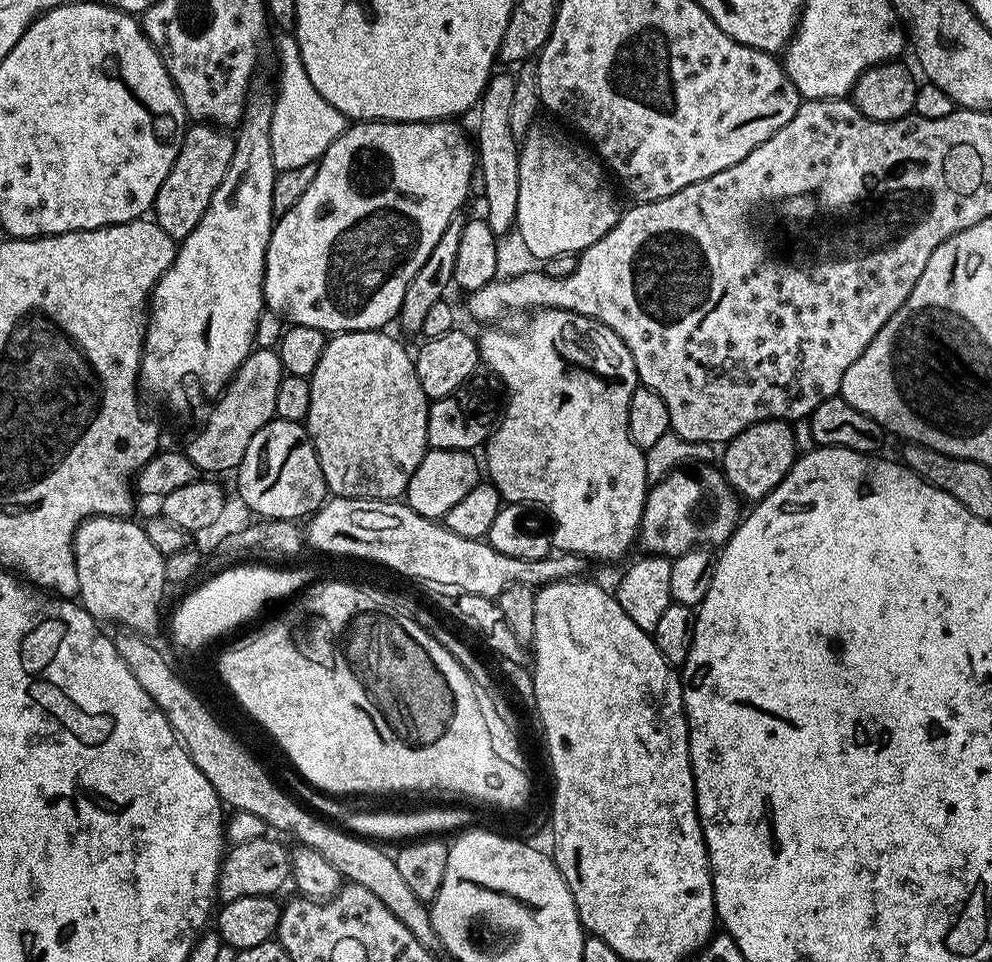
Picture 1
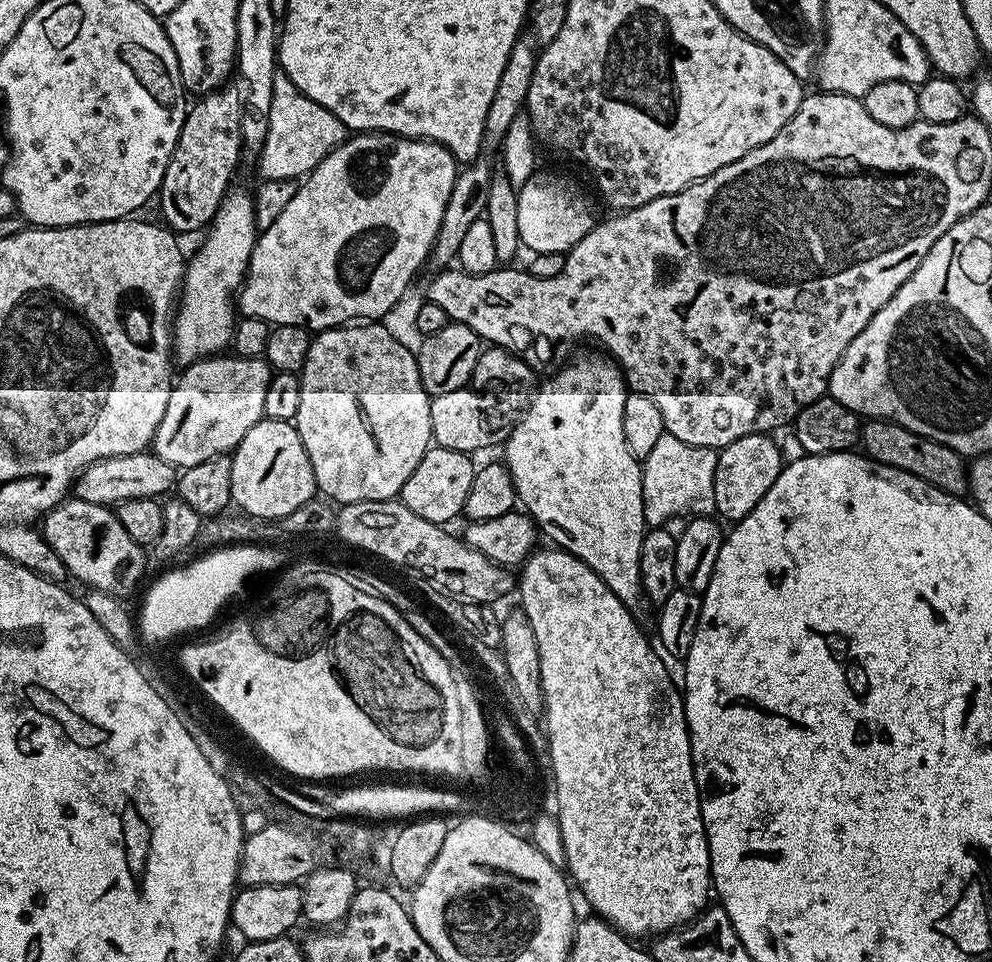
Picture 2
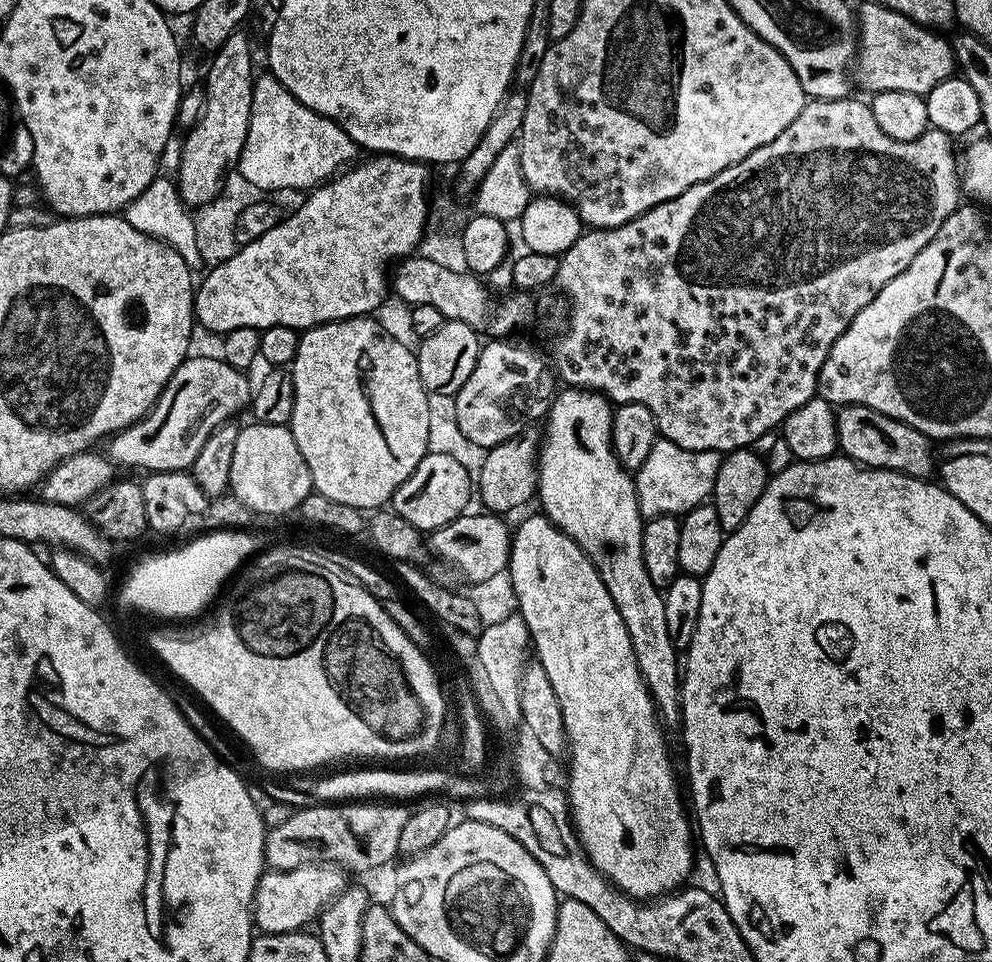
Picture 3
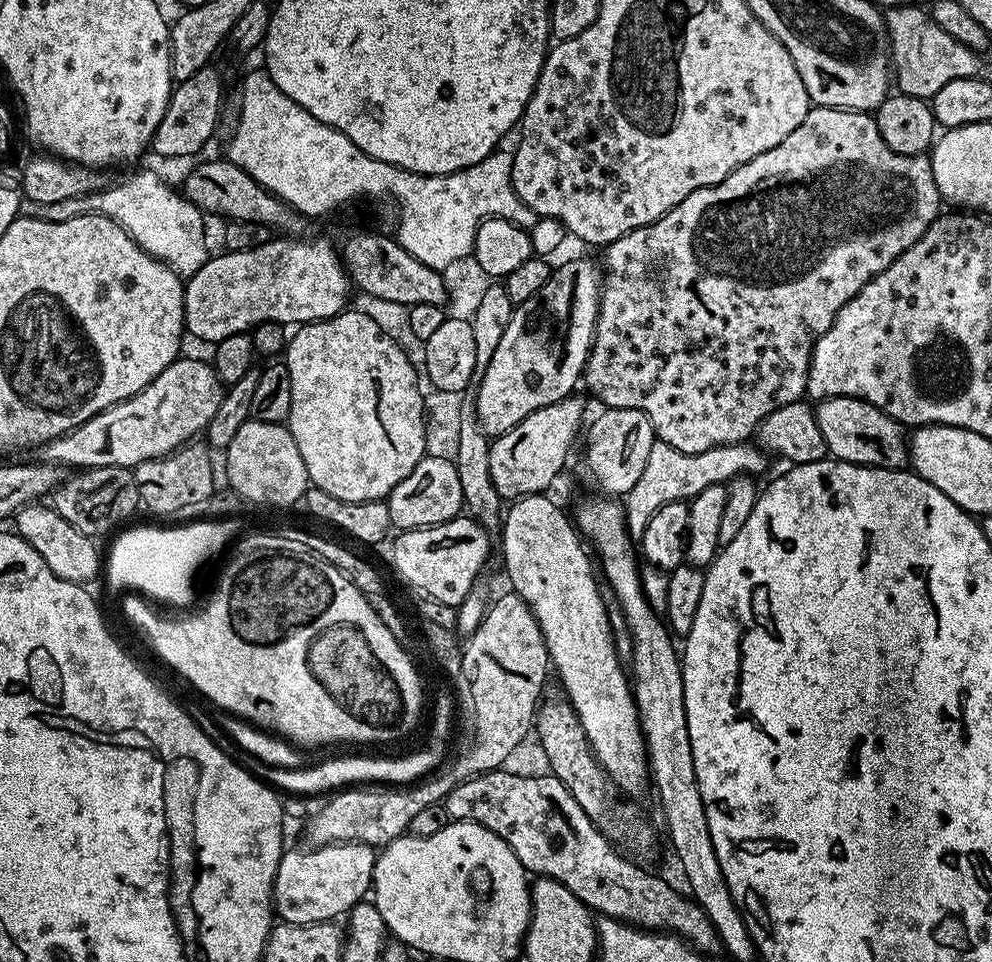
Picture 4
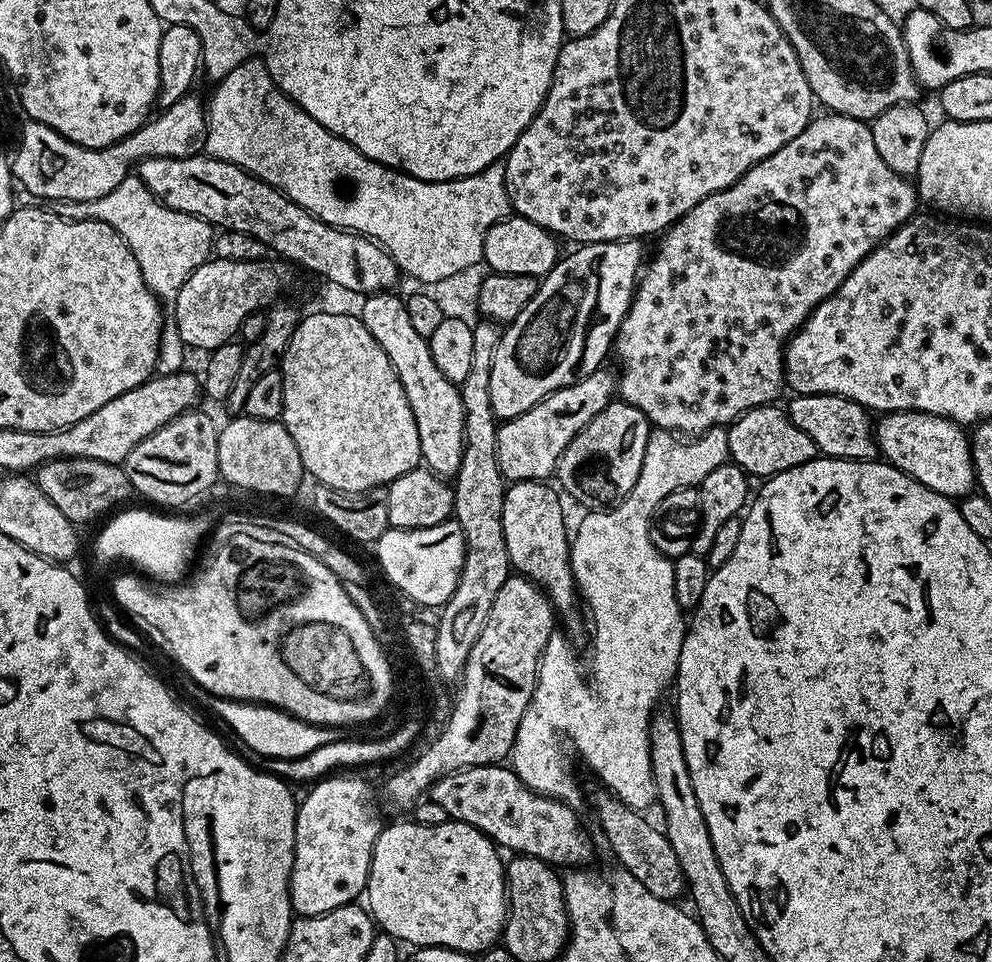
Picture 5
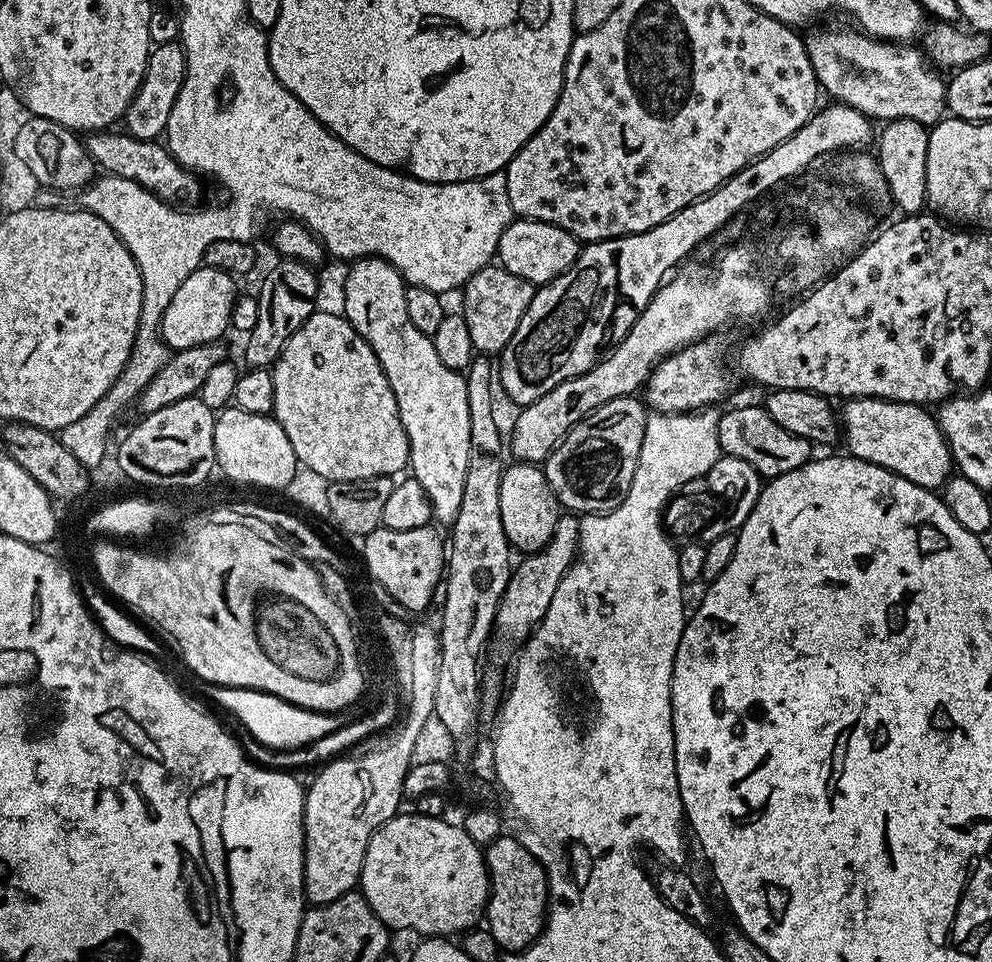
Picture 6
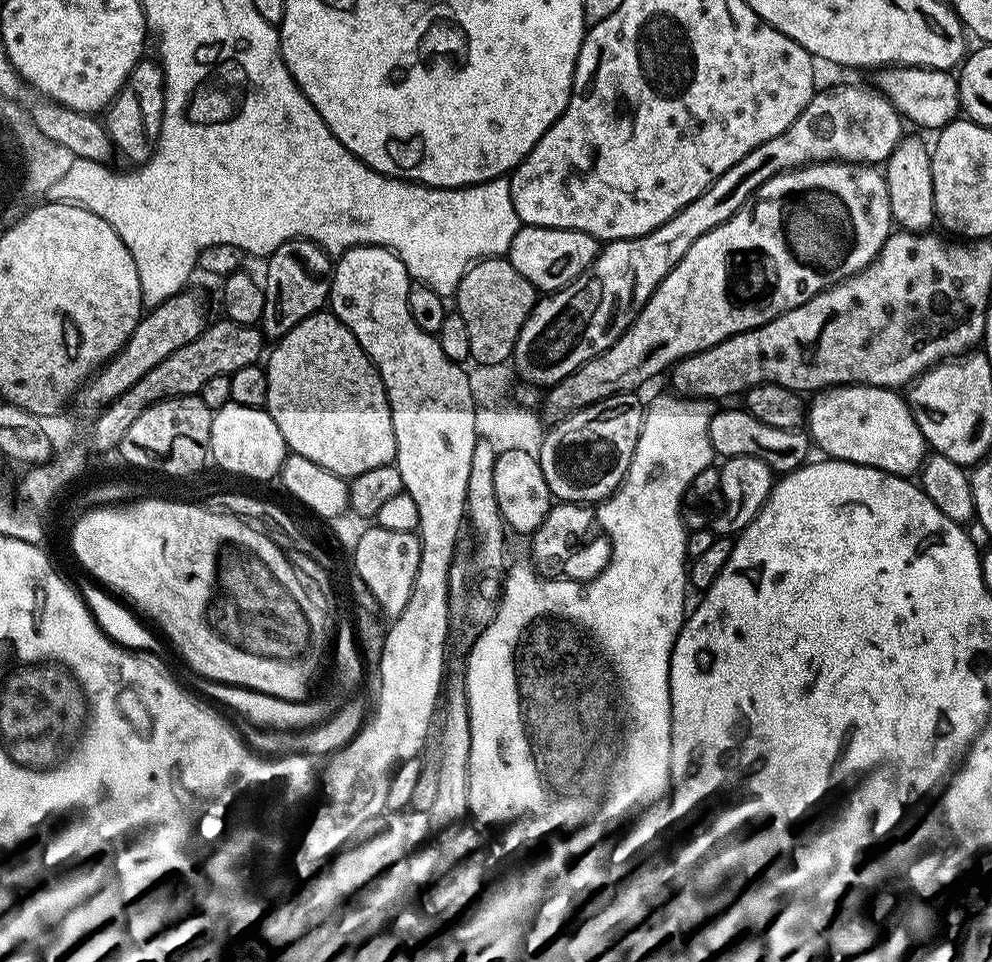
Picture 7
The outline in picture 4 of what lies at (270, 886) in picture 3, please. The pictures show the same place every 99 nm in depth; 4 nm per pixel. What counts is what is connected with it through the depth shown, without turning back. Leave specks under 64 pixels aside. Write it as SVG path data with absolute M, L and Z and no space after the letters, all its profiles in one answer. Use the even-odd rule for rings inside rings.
M322 844L307 850L309 852L285 851L278 862L272 883L272 903L275 915L285 924L335 921L361 903L372 887L377 853L368 844Z

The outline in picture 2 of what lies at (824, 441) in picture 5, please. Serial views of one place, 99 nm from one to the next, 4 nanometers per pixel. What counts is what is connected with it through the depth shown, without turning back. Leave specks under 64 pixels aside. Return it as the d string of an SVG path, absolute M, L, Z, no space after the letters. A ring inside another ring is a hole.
M869 419L862 428L862 448L869 460L876 460L898 470L906 470L906 474L914 474L938 486L946 494L963 497L968 492L965 457L950 446L934 442L922 434L914 434L900 424L893 424L891 420Z

